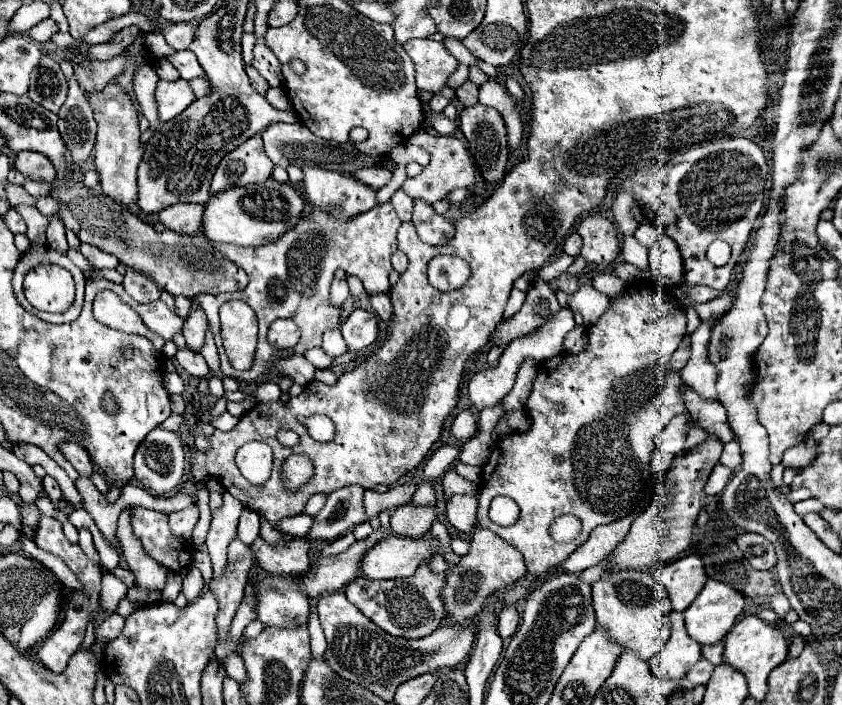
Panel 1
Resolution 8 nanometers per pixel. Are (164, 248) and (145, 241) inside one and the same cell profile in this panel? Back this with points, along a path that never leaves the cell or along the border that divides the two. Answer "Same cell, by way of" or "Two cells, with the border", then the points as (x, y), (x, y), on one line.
Same cell, by way of (155, 246)

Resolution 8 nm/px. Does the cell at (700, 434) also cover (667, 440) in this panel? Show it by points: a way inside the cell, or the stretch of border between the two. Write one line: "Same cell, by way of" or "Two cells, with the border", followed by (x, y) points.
Two cells, with the border (684, 452), (686, 437), (688, 436), (690, 429), (692, 429), (692, 427), (694, 427), (695, 424)

